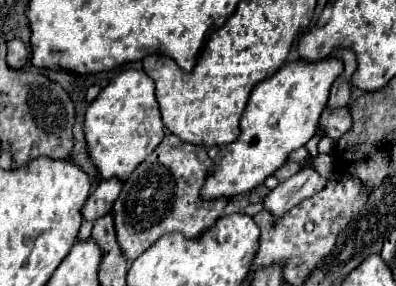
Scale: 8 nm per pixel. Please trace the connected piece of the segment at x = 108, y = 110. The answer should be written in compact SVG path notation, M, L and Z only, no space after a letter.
M144 70L120 72L88 106L84 120L84 134L92 162L98 166L104 180L116 176L126 180L132 170L160 144L164 138L164 124L158 102L154 98L154 82Z

